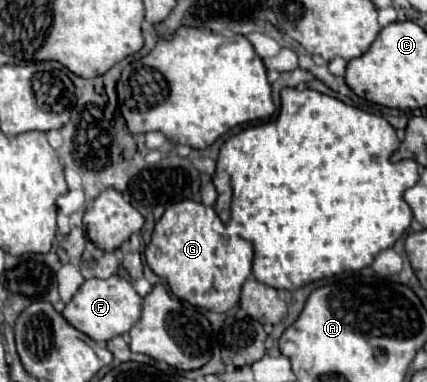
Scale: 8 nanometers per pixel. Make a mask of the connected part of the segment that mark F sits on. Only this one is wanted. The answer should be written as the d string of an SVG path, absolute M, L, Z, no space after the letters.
M119 275L109 279L87 279L65 305L61 315L65 315L73 327L89 335L93 341L109 341L113 337L125 335L137 323L141 317L141 297L135 293L133 285Z

